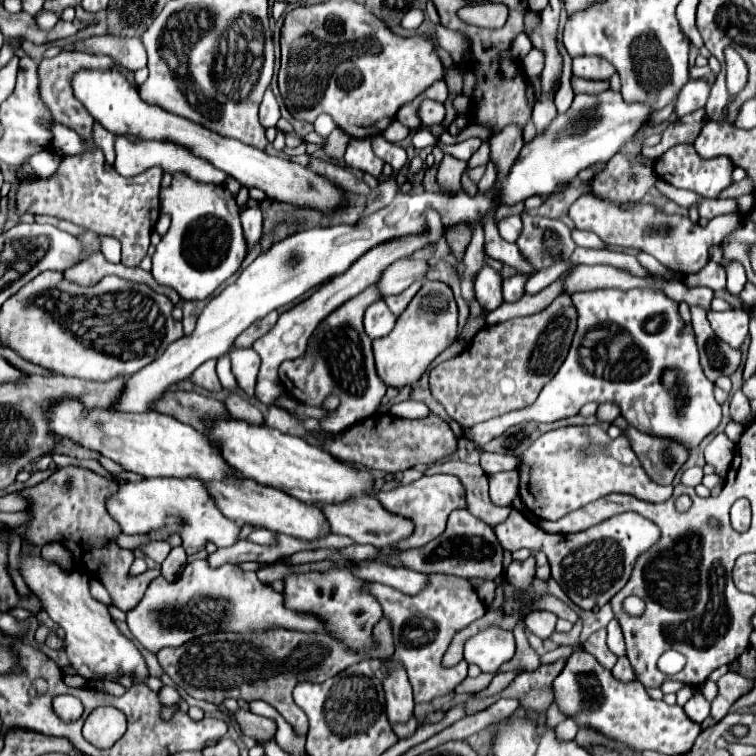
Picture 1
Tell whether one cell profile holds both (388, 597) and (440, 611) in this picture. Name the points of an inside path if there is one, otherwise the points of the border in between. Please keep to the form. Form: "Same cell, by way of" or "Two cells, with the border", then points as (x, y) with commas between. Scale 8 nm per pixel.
Same cell, by way of (414, 611)

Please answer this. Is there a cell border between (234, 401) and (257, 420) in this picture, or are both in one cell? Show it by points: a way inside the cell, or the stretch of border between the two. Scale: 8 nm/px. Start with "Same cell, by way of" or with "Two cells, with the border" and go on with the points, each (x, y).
Same cell, by way of (245, 411)

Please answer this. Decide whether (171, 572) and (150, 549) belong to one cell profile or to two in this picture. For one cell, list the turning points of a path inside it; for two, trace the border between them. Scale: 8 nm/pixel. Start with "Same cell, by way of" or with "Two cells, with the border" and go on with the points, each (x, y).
Two cells, with the border (159, 566), (161, 566), (162, 563), (165, 561), (165, 558), (167, 558), (172, 548)

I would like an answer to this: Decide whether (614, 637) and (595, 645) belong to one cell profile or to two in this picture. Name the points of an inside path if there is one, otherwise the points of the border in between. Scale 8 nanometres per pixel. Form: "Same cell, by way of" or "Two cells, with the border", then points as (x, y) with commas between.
Two cells, with the border (606, 629), (607, 646), (609, 647), (609, 650), (611, 650), (611, 652), (613, 652), (613, 654), (616, 654), (618, 657)

